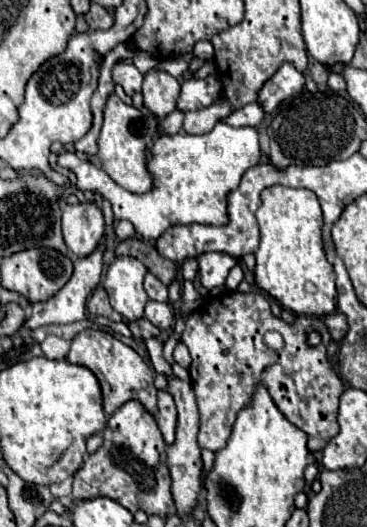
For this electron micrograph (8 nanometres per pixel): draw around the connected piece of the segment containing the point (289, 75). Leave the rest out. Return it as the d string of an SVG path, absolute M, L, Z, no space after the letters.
M283 63L277 69L277 73L261 87L259 103L267 113L271 113L281 101L299 93L303 85L305 85L305 77L291 63Z

